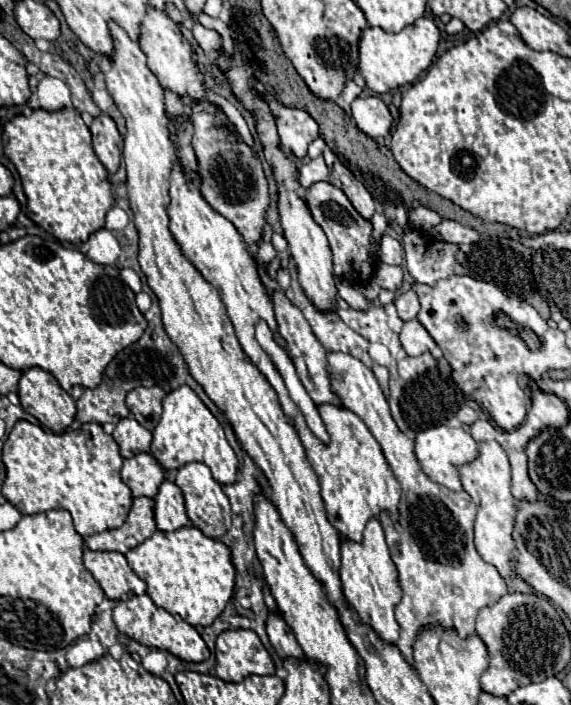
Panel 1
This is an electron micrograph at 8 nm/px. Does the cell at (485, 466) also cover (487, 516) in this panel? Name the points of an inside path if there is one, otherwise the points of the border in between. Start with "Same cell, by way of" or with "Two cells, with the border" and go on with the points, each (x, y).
Same cell, by way of (491, 491)

